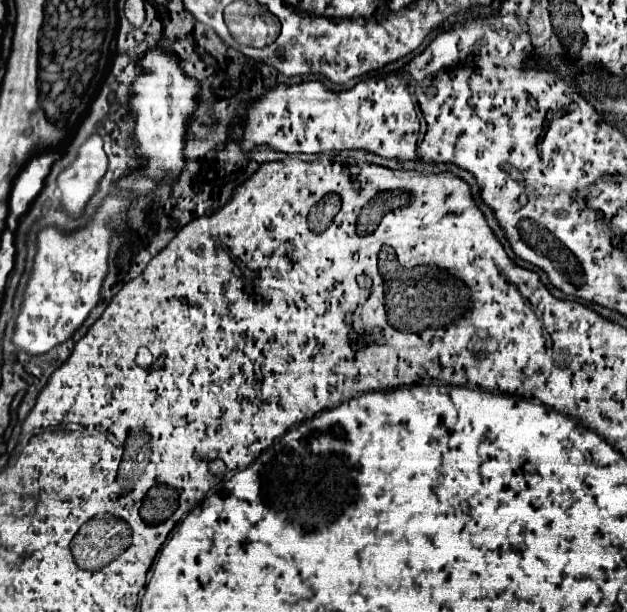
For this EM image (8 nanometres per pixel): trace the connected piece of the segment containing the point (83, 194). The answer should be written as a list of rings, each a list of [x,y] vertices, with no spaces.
[[[92,133],[78,149],[76,159],[56,179],[62,193],[62,205],[70,215],[78,217],[84,211],[98,181],[106,173],[106,167],[108,157],[102,149],[102,137]]]

